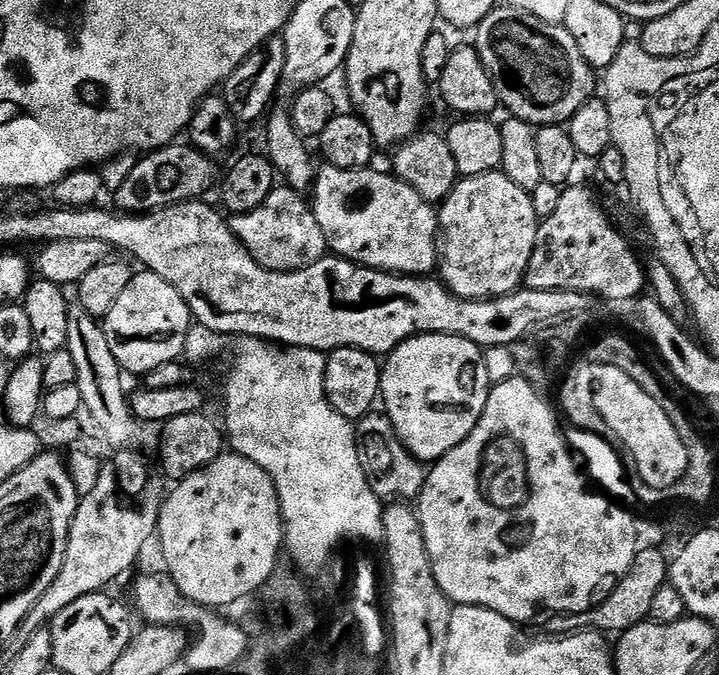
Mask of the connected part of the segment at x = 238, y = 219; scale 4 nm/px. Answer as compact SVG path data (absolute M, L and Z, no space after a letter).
M277 186L266 198L262 206L249 212L237 212L231 217L232 233L240 240L241 246L264 268L272 272L293 272L302 270L314 262L318 262L329 251L326 234L322 234L322 226L318 226L318 218L314 218L309 201L299 192L287 186Z

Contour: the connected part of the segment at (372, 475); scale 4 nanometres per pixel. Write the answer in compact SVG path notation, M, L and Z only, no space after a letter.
M369 414L355 421L356 445L358 458L362 462L362 474L366 474L366 482L370 482L370 490L384 502L412 502L424 489L426 468L417 460L408 447L401 442L394 426L387 415Z

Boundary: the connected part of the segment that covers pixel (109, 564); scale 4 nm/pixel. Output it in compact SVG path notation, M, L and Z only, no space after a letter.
M128 450L117 451L113 455L116 457L101 467L98 486L81 499L70 526L62 570L58 570L58 578L54 578L50 590L38 598L38 606L22 622L18 633L21 641L29 640L39 628L66 610L70 602L78 602L78 598L92 592L104 592L107 584L135 566L148 539L157 535L162 491L156 484L148 488L148 468L142 461L132 460L132 455Z

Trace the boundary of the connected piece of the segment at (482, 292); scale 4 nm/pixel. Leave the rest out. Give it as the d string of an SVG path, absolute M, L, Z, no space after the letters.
M497 170L486 174L478 174L477 176L465 176L457 180L454 190L438 208L438 232L442 237L442 243L438 248L439 279L455 296L460 296L463 300L494 300L497 296L505 296L515 292L524 284L524 275L530 266L530 254L534 254L534 242L539 229L540 221L536 219L534 214L534 202L531 195L526 190L514 186L514 182L510 182L510 178L506 178L503 172Z

